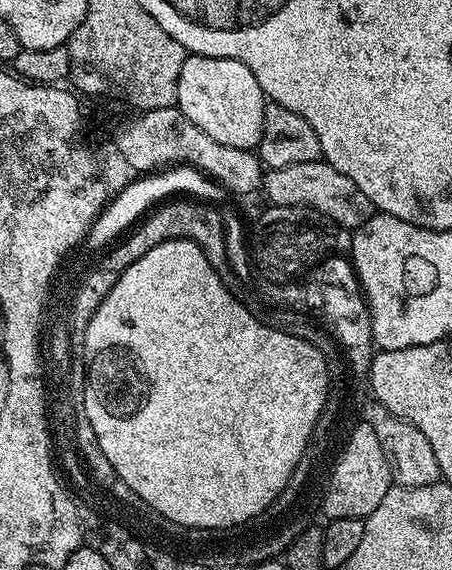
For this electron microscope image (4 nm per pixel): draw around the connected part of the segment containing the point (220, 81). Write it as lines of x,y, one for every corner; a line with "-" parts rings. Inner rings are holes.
187,54
184,65
180,69
178,78
178,102
179,111
192,121
192,125
200,125
208,137
220,141
220,145
232,145
236,149
254,151
260,141
260,133
264,133
264,109
267,105
267,98
262,94
256,77
239,59
209,59
203,55

